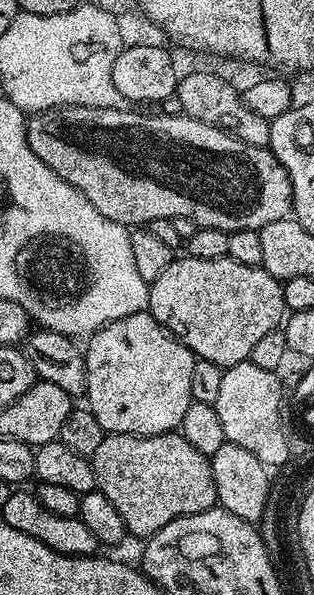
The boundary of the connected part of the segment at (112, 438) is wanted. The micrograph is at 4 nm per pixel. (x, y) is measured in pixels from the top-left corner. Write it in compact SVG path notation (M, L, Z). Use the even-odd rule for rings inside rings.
M177 430L165 431L163 435L111 435L106 433L92 456L96 489L116 505L116 513L124 521L131 536L149 537L156 534L168 521L188 517L192 513L204 513L218 502L216 481L212 481L210 456L188 445Z

